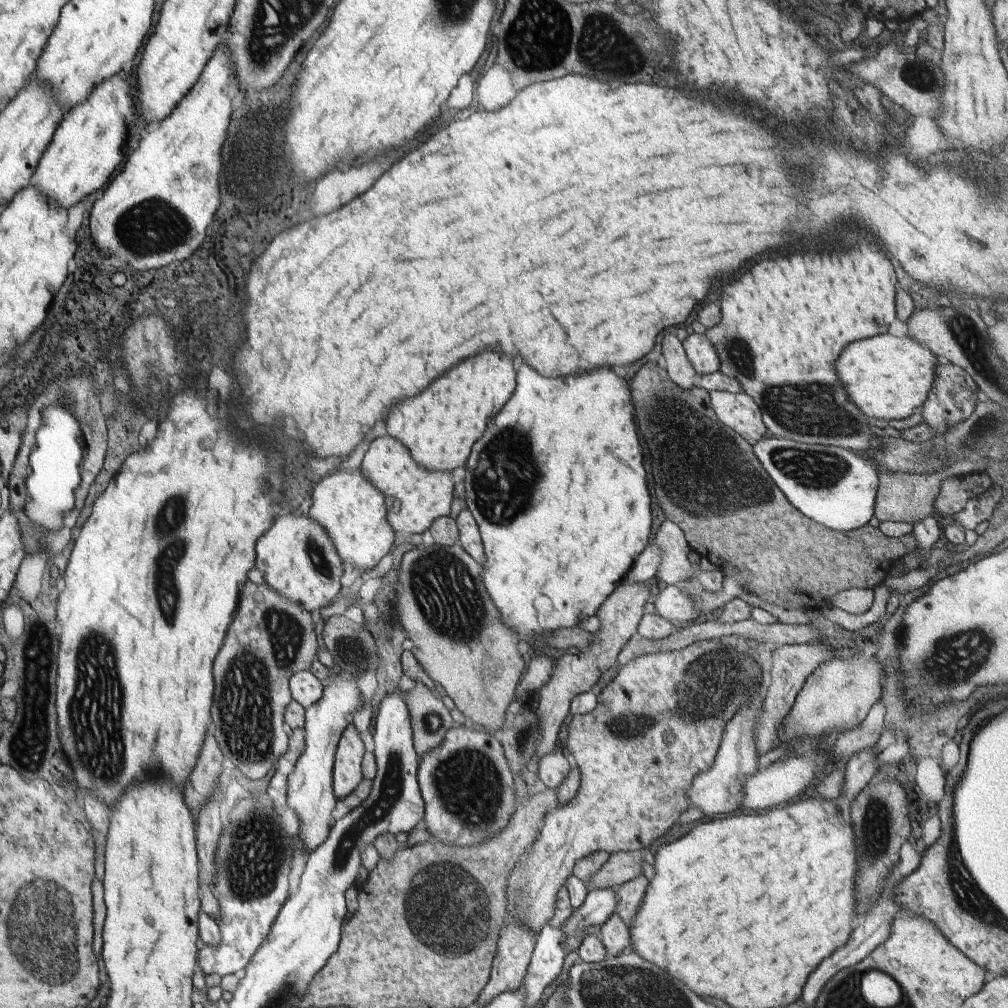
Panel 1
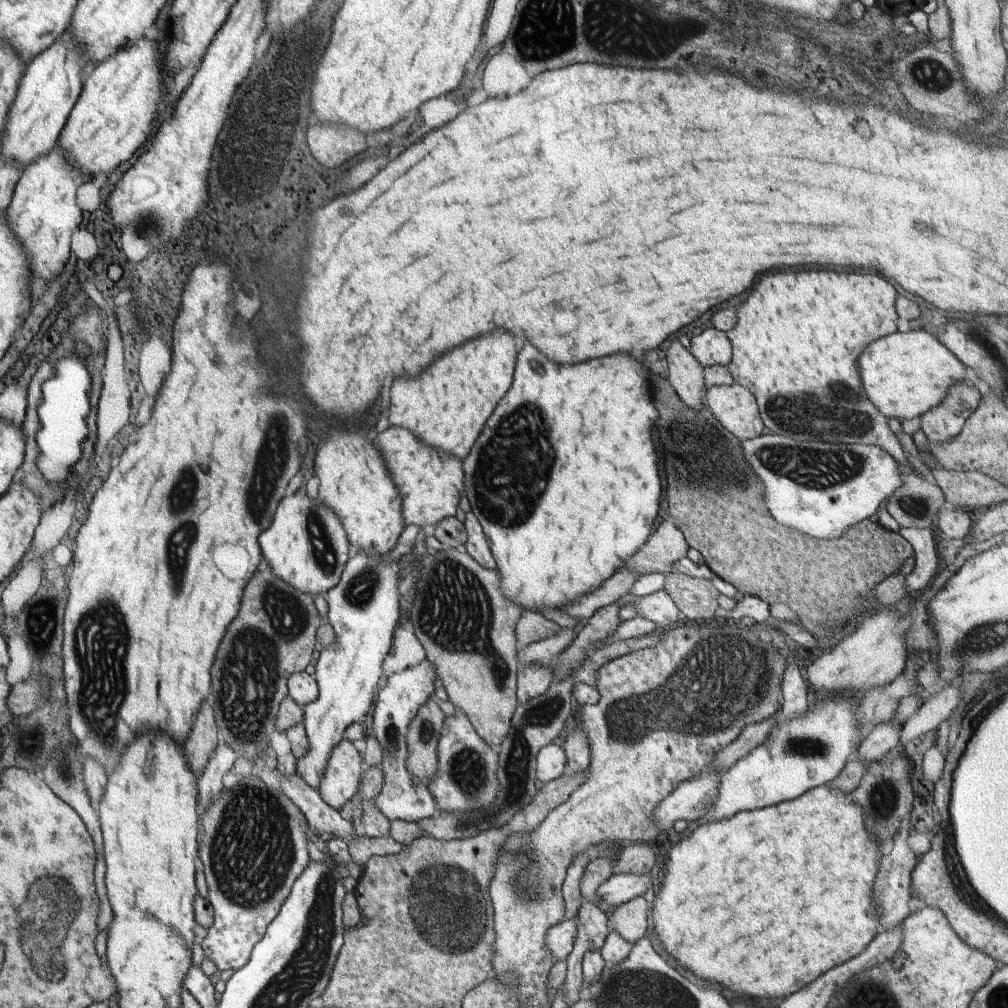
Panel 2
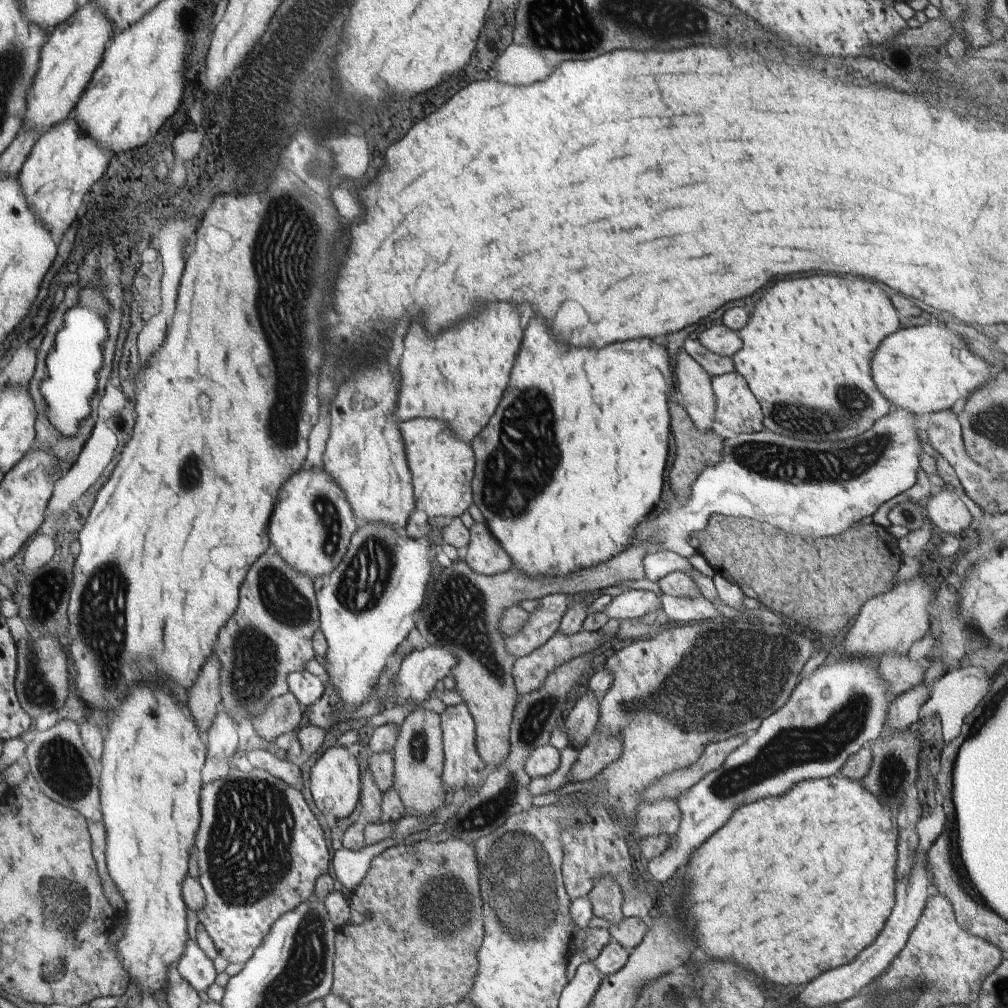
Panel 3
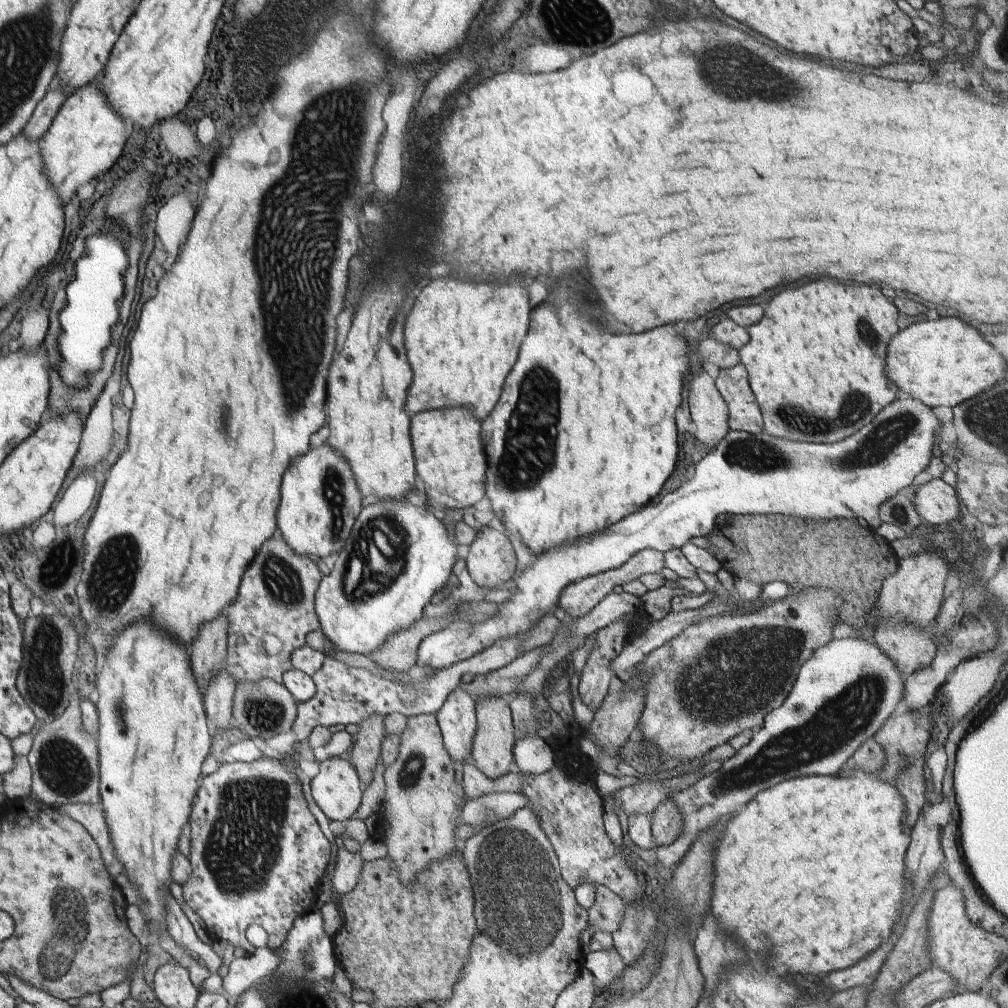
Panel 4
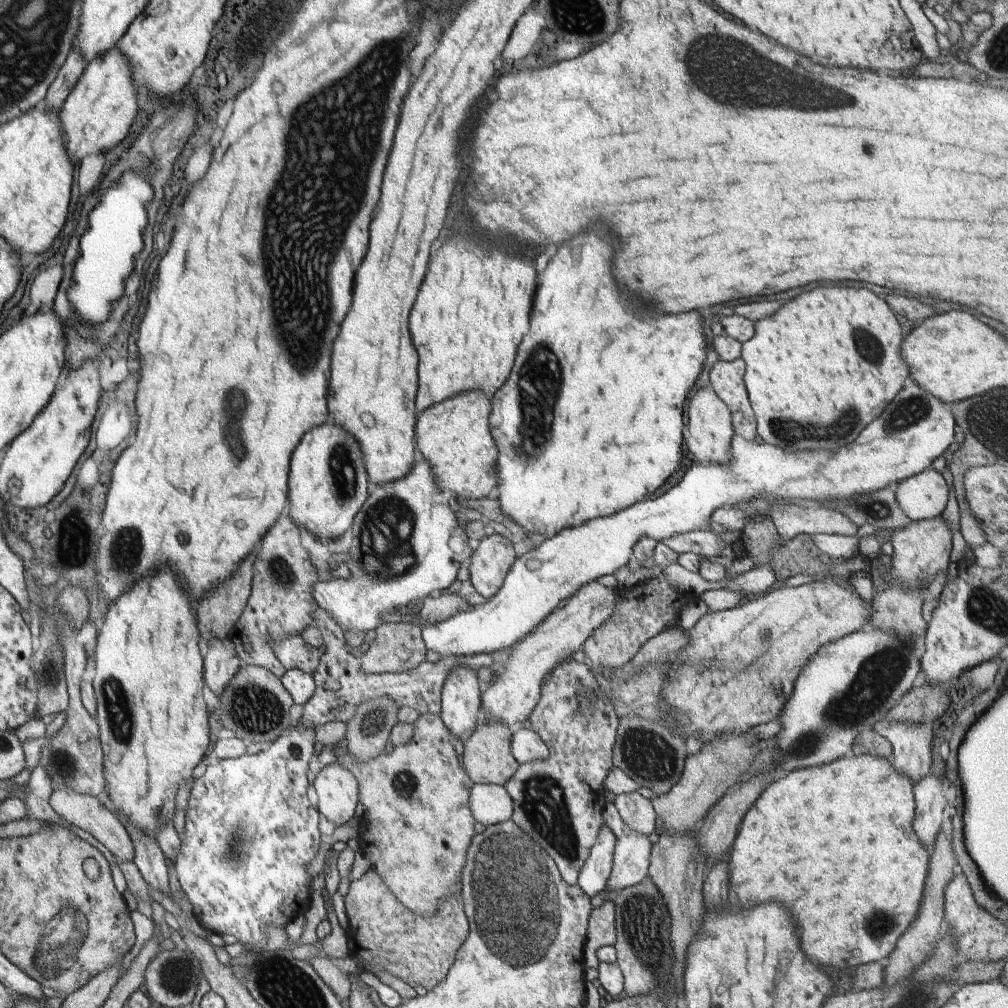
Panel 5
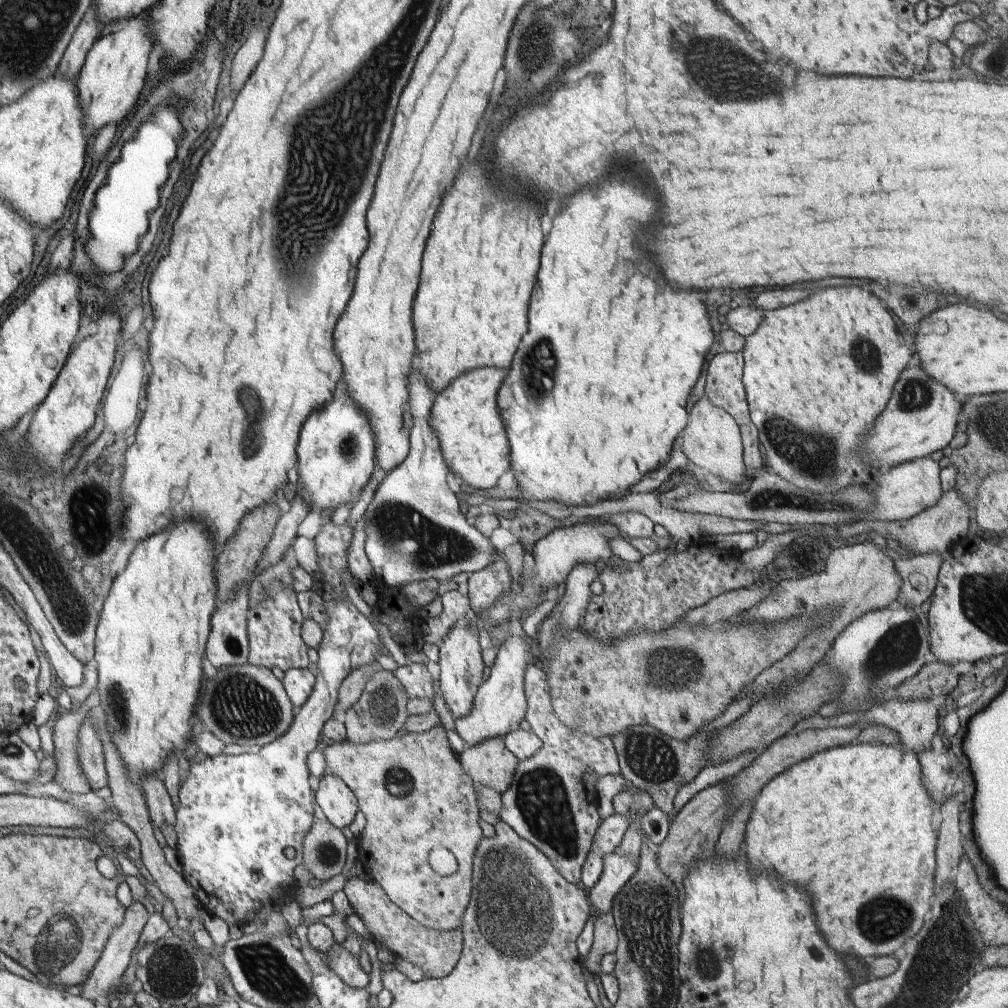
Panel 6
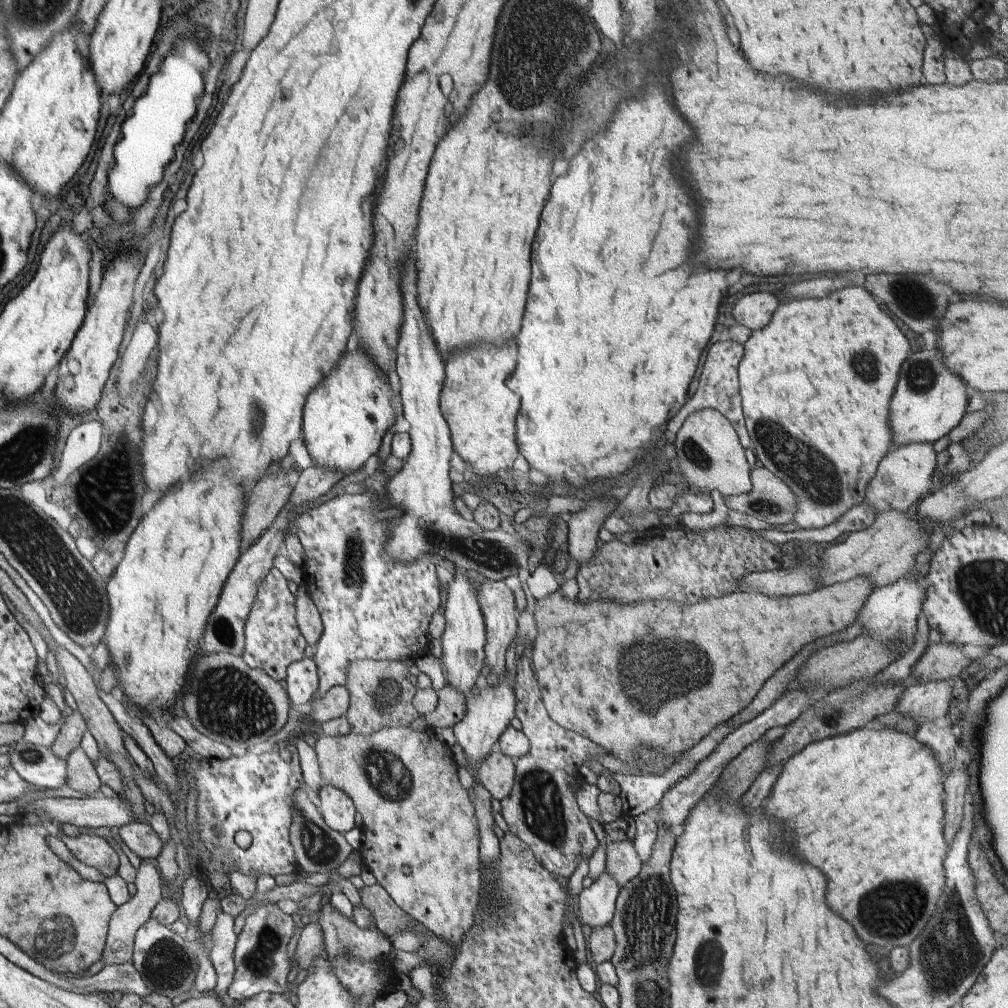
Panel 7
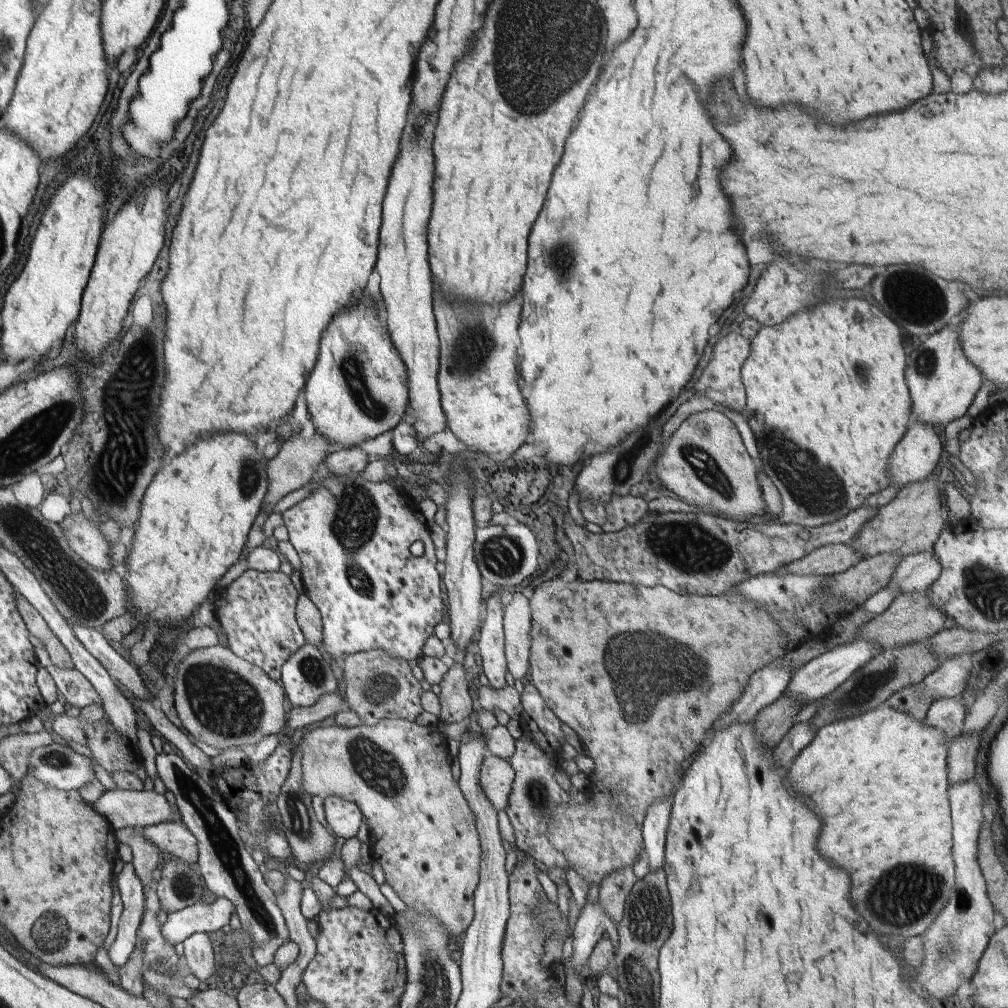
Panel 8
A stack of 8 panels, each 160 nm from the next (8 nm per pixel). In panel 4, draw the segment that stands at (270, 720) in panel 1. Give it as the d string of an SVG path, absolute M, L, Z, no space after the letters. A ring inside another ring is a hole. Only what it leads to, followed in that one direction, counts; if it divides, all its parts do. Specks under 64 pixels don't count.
M280 530L260 548L244 572L239 594L225 610L227 619L226 670L238 683L258 683L271 679L283 681L283 675L293 669L292 654L303 648L306 636L321 629L315 610L315 595L323 574L315 559L296 555L286 544Z

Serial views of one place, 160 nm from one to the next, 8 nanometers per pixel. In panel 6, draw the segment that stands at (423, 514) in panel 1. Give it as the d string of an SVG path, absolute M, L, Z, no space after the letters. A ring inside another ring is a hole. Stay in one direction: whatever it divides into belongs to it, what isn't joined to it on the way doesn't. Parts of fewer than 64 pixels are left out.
M474 368L460 376L456 376L444 390L437 394L430 410L430 426L436 430L442 457L448 462L449 472L462 479L463 484L476 490L486 490L497 486L499 478L512 468L510 450L508 450L508 436L502 424L500 408L498 408L498 390L508 374L509 368Z

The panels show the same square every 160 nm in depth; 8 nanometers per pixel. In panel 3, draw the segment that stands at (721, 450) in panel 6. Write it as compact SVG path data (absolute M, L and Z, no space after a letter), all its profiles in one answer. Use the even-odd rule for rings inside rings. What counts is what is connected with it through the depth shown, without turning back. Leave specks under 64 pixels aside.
M683 348L677 353L674 386L683 407L701 431L711 428L715 420L716 397L711 376Z

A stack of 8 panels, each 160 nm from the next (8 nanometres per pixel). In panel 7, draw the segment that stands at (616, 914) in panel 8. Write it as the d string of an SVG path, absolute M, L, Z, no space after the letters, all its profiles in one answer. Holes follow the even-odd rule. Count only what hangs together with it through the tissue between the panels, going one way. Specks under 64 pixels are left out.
M631 840L611 842L607 845L607 872L618 884L619 890L641 872L641 866L642 862Z

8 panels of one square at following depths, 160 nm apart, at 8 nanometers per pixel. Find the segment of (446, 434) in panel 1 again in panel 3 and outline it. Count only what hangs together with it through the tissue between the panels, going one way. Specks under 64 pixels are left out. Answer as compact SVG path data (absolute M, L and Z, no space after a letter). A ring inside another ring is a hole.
M490 304L474 320L461 321L458 325L454 325L454 328L438 334L436 338L426 338L426 330L422 328L422 324L418 322L412 324L408 336L404 338L404 354L398 364L399 391L396 410L393 412L394 418L398 421L418 417L442 421L447 423L458 440L470 445L480 430L488 424L496 406L500 404L522 339L520 316L510 304Z

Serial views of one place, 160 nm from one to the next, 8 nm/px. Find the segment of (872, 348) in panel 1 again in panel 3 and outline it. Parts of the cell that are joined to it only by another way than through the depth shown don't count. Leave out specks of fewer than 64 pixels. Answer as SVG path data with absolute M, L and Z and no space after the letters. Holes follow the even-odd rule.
M935 322L923 326L898 329L888 335L874 352L870 363L872 378L880 394L884 394L897 408L906 408L914 414L932 414L952 409L958 400L969 397L980 387L990 382L990 372L994 361L986 356L972 352L971 344L964 342L964 337Z

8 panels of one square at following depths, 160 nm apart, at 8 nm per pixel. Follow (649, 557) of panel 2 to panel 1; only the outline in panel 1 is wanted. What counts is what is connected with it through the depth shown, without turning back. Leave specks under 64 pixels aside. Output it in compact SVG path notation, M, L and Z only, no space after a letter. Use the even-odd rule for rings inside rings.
M666 520L661 524L653 542L661 548L661 551L664 550L663 559L656 574L659 582L665 586L680 586L696 578L693 564L688 559L692 548L682 530L674 522Z

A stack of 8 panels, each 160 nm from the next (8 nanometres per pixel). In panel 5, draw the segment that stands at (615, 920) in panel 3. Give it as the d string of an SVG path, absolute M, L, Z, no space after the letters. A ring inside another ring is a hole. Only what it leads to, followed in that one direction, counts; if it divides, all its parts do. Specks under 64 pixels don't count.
M605 902L594 908L588 920L587 937L583 946L584 967L598 968L598 950L604 946L615 947L616 928L614 902Z

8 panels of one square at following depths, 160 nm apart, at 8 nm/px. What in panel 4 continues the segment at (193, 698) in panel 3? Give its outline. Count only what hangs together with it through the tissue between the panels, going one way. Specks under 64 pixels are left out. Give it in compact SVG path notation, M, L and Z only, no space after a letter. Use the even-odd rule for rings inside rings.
M225 614L216 621L203 624L196 641L190 644L190 664L204 696L210 682L227 663L227 629Z

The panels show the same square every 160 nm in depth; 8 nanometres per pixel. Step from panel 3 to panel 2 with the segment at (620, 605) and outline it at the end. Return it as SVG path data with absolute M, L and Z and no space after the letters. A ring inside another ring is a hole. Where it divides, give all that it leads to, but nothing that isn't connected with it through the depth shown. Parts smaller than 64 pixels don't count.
M664 590L638 598L632 604L637 607L638 615L665 628L683 619L680 609Z

